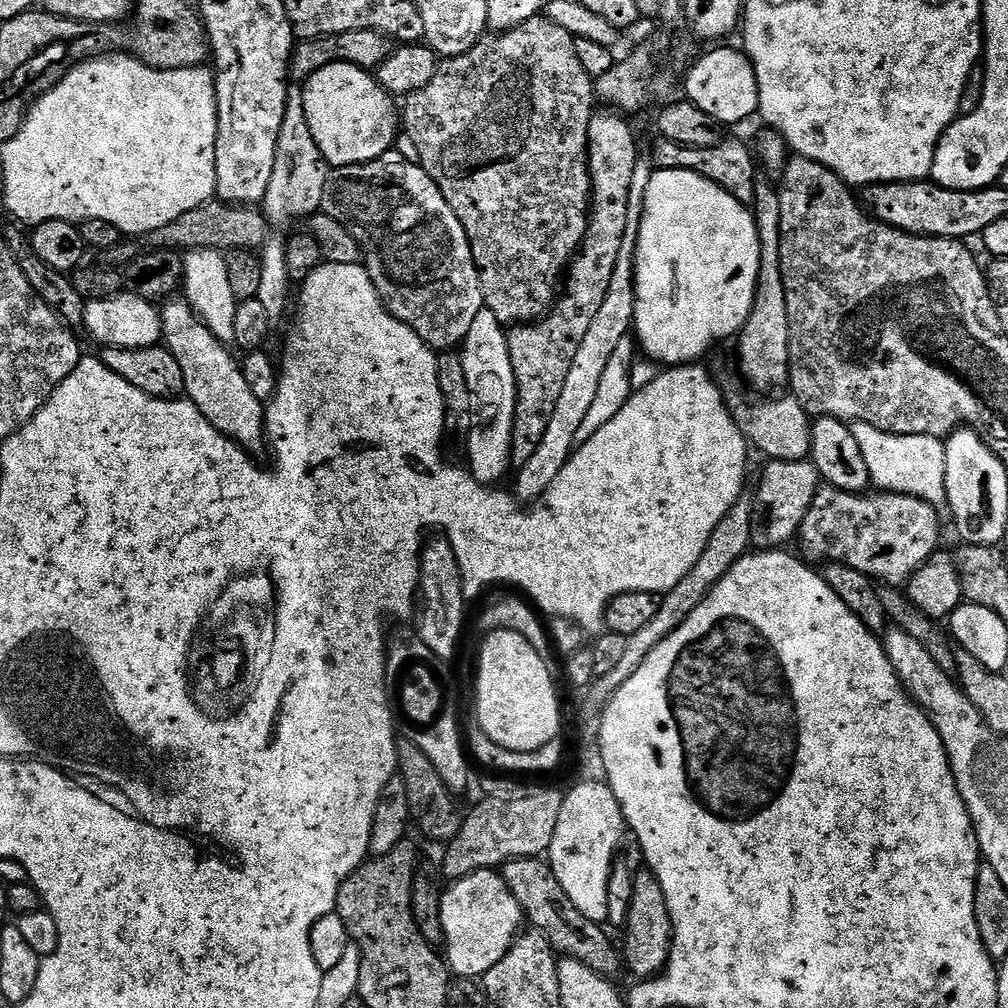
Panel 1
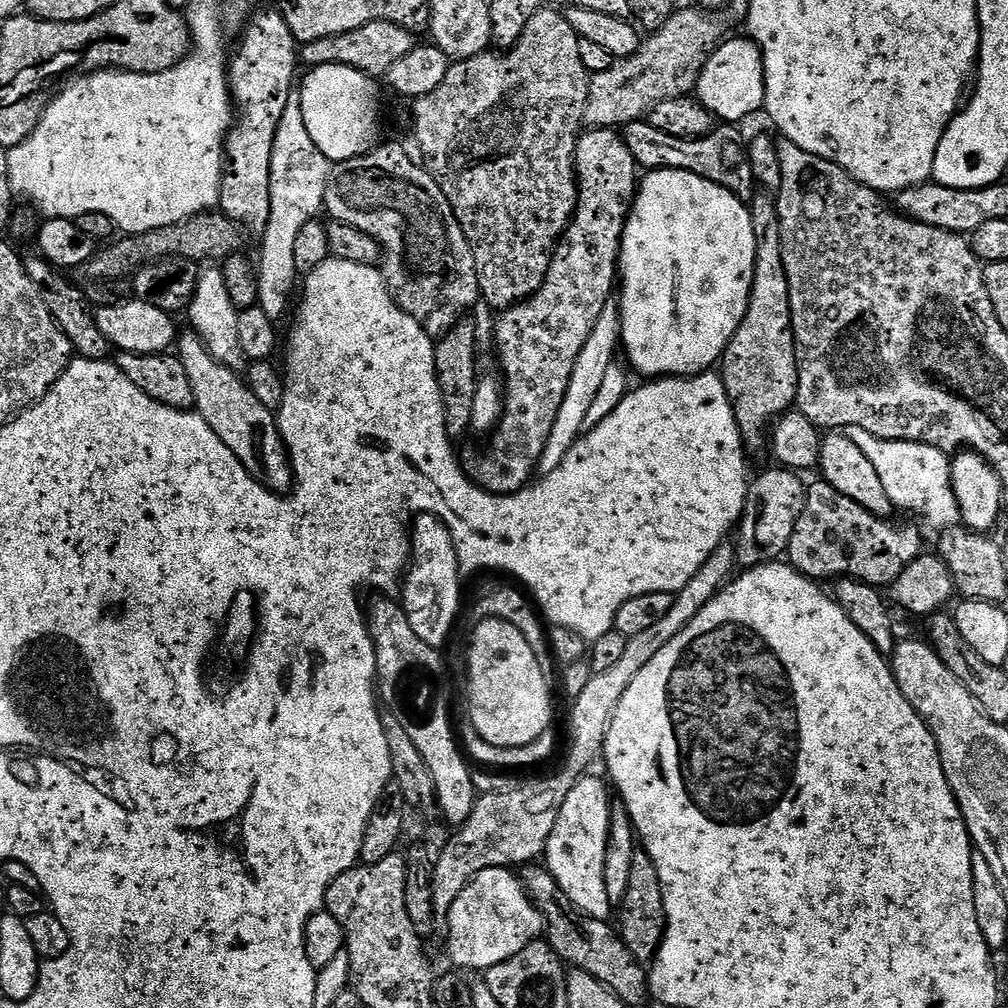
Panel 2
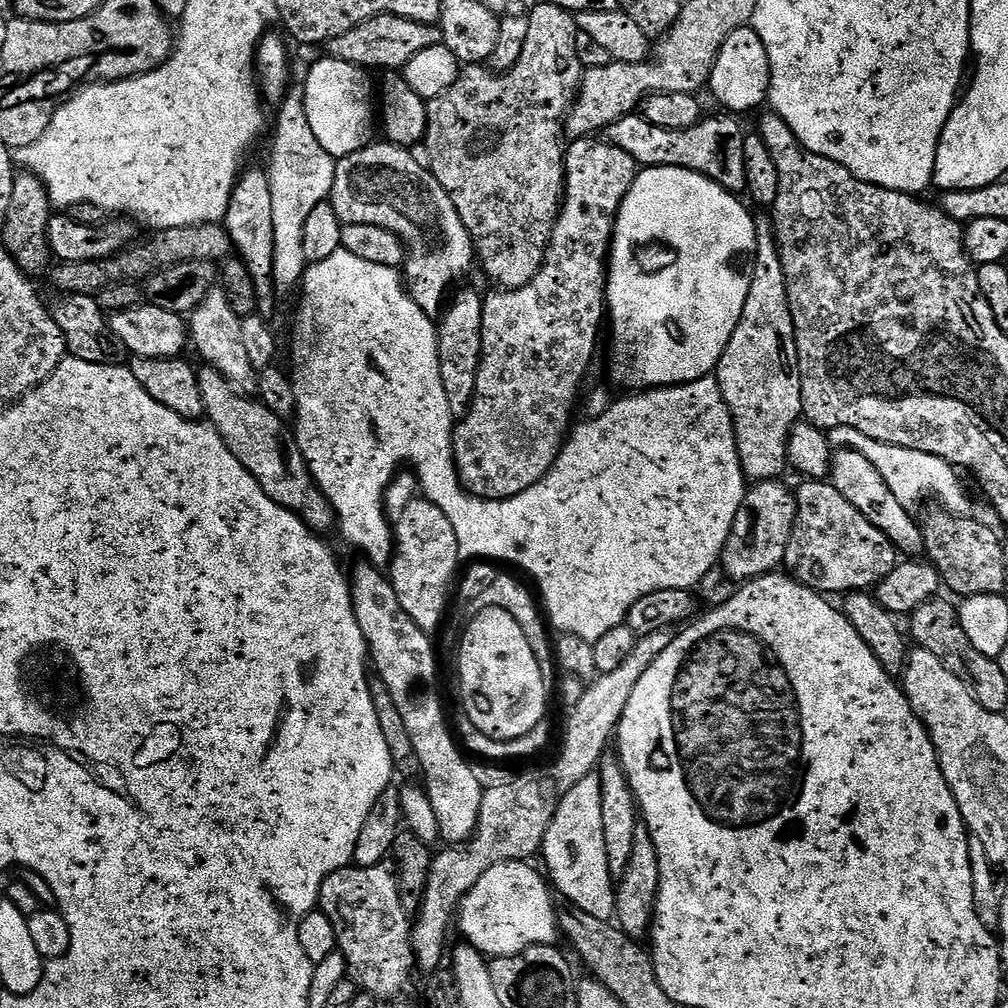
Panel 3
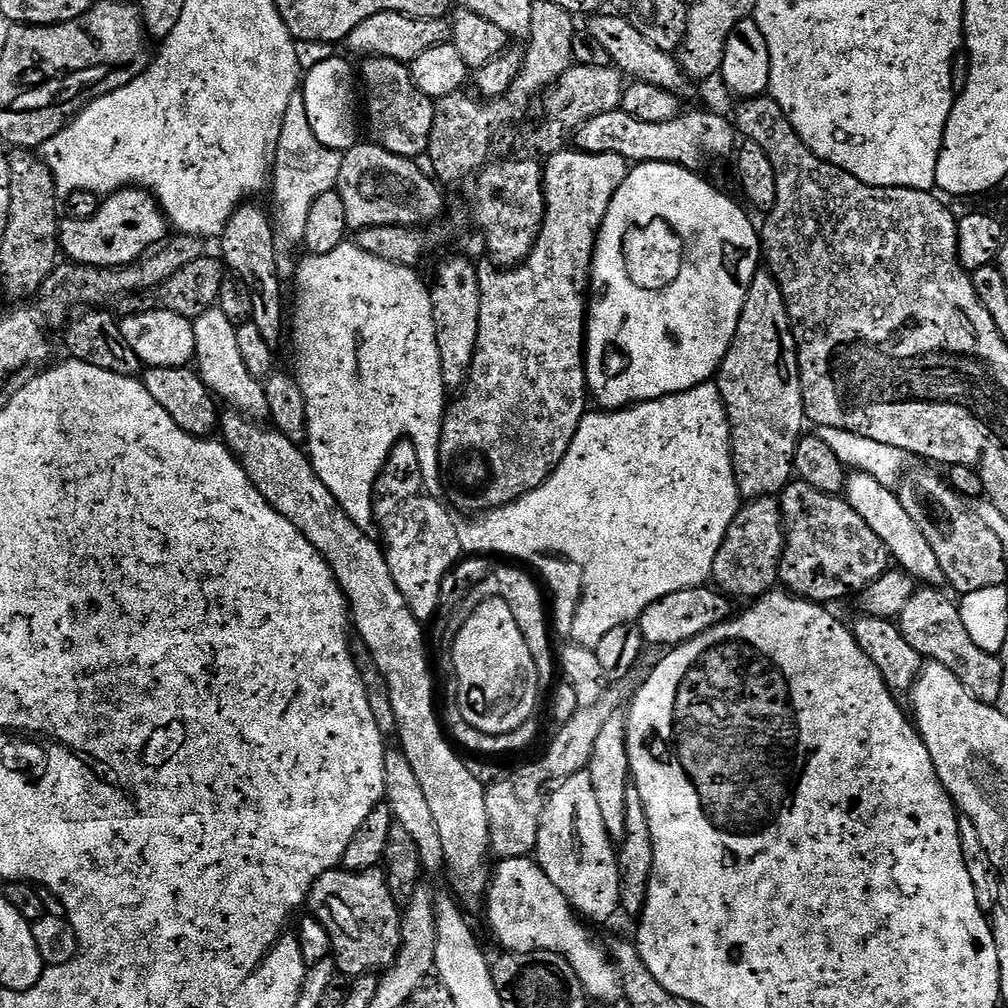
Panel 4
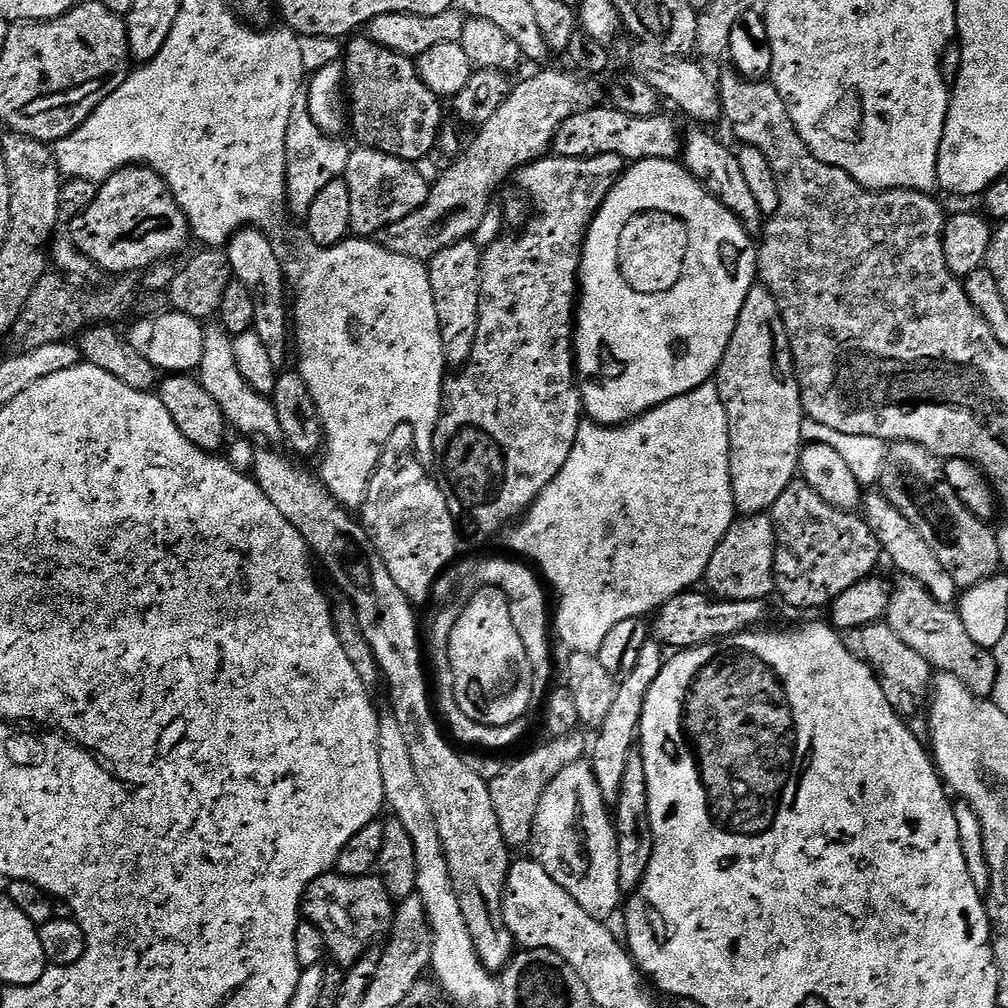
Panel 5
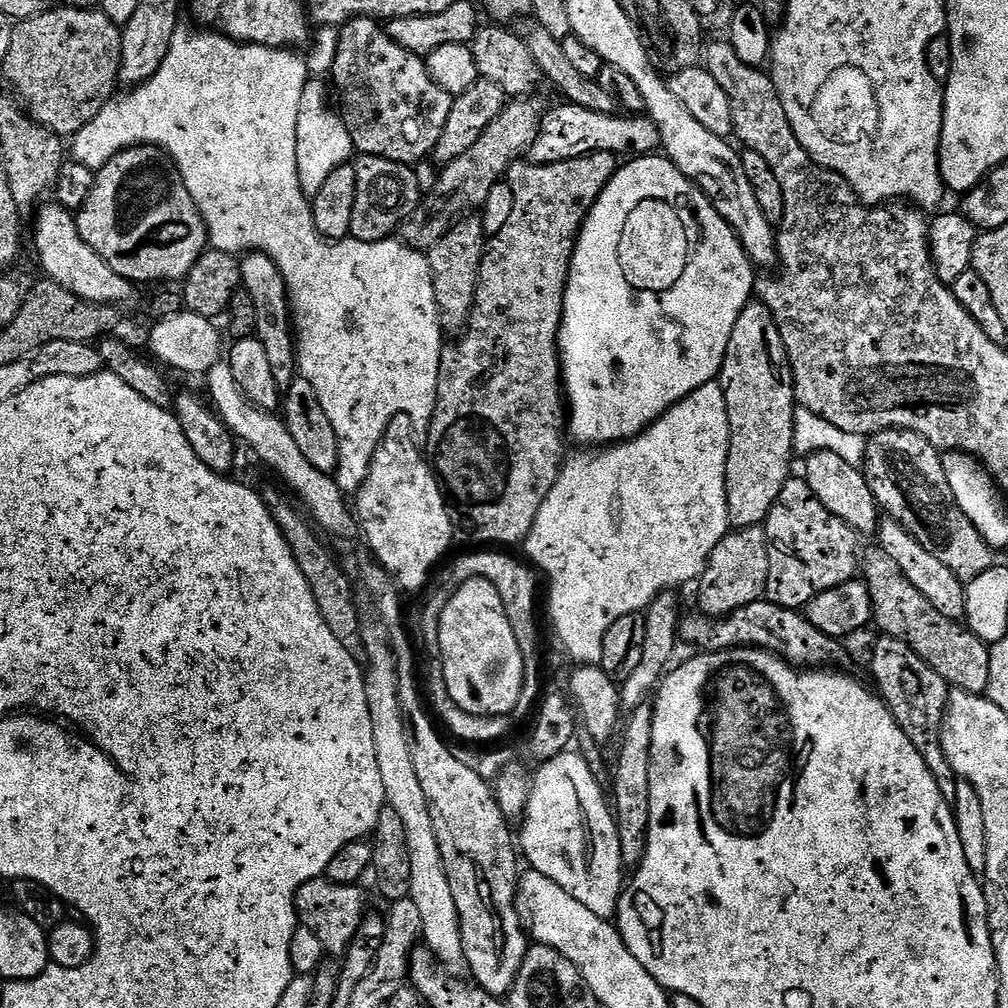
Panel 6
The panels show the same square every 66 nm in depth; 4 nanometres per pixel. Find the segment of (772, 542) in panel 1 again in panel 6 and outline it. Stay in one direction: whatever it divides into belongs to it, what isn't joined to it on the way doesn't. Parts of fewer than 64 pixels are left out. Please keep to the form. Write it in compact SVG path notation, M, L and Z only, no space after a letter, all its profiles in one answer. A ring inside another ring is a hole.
M763 527L741 528L729 531L722 542L718 542L698 581L700 587L699 611L705 616L717 618L728 616L734 610L746 606L755 600L765 599L768 590L768 539Z

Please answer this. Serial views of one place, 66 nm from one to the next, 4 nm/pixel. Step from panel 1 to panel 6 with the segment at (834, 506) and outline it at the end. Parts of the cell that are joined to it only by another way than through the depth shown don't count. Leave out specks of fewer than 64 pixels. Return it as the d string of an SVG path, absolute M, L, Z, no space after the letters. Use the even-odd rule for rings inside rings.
M790 478L786 486L782 486L782 494L778 494L762 527L768 539L770 558L766 596L783 608L803 609L818 594L853 579L861 567L861 537L818 502L814 490L810 490L808 481L803 478Z

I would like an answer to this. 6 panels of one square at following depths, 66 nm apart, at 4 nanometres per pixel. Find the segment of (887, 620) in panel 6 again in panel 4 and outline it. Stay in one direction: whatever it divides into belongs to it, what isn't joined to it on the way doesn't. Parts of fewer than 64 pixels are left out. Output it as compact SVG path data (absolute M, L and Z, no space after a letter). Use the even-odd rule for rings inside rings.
M936 586L917 587L914 598L910 598L910 602L906 602L906 608L902 610L902 614L898 618L902 634L906 638L906 642L910 642L910 646L914 646L914 650L918 650L918 654L925 661L946 666L958 678L958 682L962 682L962 686L966 686L966 690L970 690L970 694L974 694L974 698L978 698L983 704L995 706L998 696L1002 694L1002 662L999 655L981 650L972 641L970 633L966 631L966 626L962 622L959 603L951 595L943 596L940 591L941 589Z

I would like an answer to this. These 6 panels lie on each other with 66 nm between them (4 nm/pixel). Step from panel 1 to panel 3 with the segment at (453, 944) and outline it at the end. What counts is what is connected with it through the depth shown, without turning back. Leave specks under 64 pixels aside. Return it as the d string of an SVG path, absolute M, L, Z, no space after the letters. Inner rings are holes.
M523 860L498 862L490 866L490 870L486 870L486 874L482 874L482 878L478 878L478 882L474 882L474 886L464 895L458 909L458 928L460 924L460 932L464 935L461 937L486 958L517 956L528 948L539 944L555 945L561 939L558 904L552 901L553 889L549 881L543 875L540 877L532 866Z

